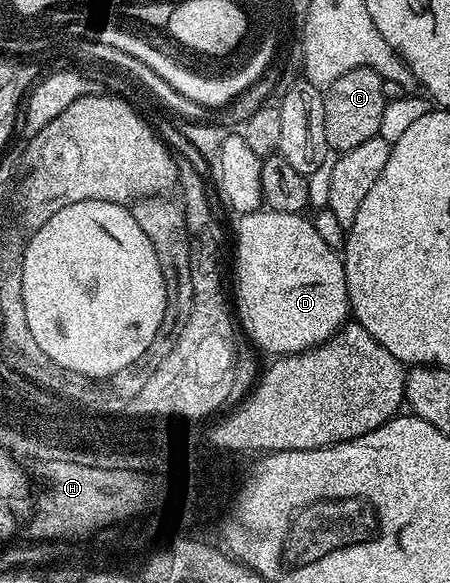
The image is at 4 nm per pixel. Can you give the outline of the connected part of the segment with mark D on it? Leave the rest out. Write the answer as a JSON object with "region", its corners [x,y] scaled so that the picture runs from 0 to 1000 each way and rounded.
{"region":[[[571,362],[540,367],[527,379],[533,381],[524,386],[524,516],[520,509],[520,539],[542,576],[571,600],[589,599],[591,604],[604,605],[602,609],[669,605],[729,585],[778,544],[762,439],[749,429],[738,427],[729,417],[718,415],[707,405],[707,396],[693,388],[691,377],[664,365]]]}

